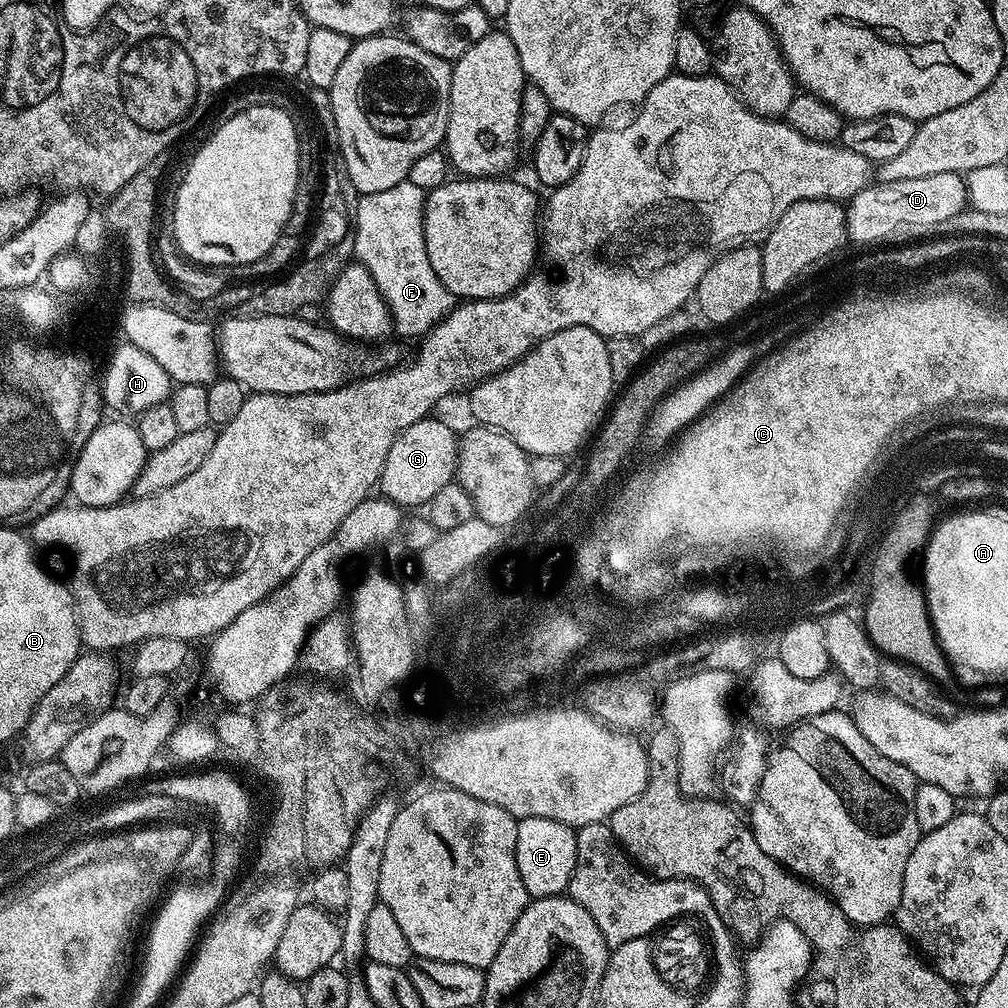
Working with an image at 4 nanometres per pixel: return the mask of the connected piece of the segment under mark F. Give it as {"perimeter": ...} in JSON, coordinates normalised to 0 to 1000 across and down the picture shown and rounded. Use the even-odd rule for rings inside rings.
{"perimeter":[[[404,178],[395,185],[387,185],[387,188],[360,192],[351,202],[351,229],[348,231],[351,254],[356,262],[367,268],[367,276],[371,276],[387,308],[394,334],[420,334],[450,305],[450,295],[438,280],[435,280],[435,272],[431,272],[431,264],[427,264],[427,256],[423,256],[422,193]]]}

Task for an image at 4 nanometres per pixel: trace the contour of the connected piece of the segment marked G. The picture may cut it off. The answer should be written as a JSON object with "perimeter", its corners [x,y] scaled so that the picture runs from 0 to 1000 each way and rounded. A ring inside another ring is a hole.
{"perimeter":[[[422,415],[403,423],[391,435],[387,450],[379,462],[375,481],[381,495],[390,496],[398,505],[413,504],[416,500],[428,501],[438,482],[449,479],[454,454],[454,433],[440,417]]]}

